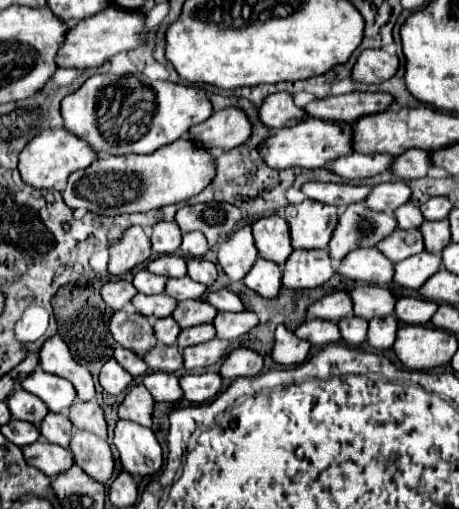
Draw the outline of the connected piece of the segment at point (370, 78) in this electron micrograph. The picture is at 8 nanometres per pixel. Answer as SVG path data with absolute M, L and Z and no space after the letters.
M372 48L360 54L352 70L352 76L354 80L364 84L382 84L384 80L390 80L398 72L398 66L400 60L396 54L388 54L382 48Z

